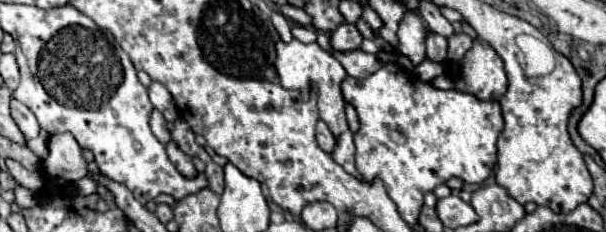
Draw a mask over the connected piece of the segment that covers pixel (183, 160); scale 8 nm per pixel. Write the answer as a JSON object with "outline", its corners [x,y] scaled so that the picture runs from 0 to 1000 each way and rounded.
{"outline":[[[281,608],[281,625],[274,625],[274,651],[277,651],[281,694],[290,711],[290,728],[294,728],[307,772],[320,772],[320,763],[327,754],[323,720],[317,711],[317,685],[314,685],[307,659],[300,659],[287,608]]]}

